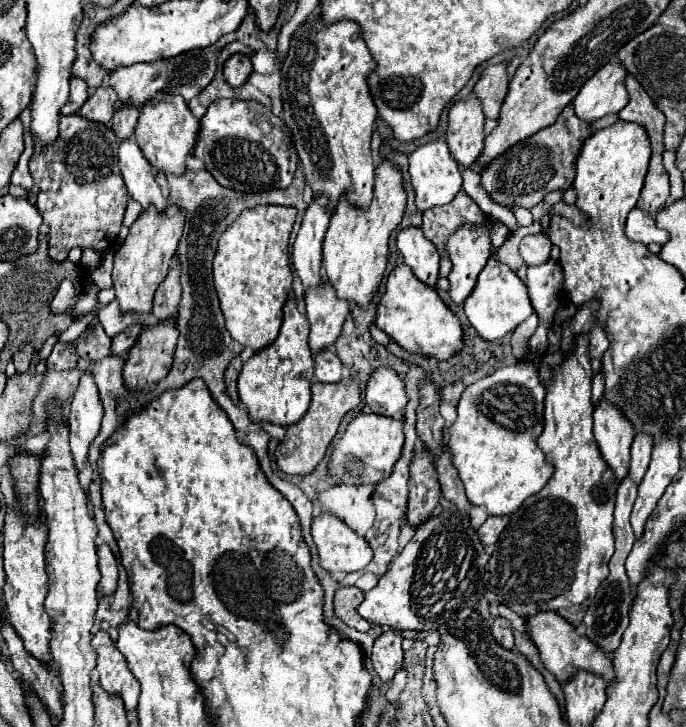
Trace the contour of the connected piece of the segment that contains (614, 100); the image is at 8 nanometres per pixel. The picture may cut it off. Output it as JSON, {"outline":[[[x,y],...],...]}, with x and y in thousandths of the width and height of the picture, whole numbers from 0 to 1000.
{"outline":[[[883,88],[875,94],[837,135],[837,154],[845,165],[866,168],[886,157],[901,157],[915,143],[910,118],[913,96],[904,88]]]}

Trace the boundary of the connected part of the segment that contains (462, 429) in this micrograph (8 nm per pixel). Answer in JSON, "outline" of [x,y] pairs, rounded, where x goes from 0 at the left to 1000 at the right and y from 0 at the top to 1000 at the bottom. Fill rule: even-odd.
{"outline":[[[776,484],[767,495],[729,506],[717,517],[682,531],[668,553],[668,575],[653,591],[653,616],[682,688],[706,696],[717,710],[752,704],[808,652],[808,638],[796,633],[781,611],[793,586],[790,564],[796,536],[784,520],[790,495],[793,490]]]}

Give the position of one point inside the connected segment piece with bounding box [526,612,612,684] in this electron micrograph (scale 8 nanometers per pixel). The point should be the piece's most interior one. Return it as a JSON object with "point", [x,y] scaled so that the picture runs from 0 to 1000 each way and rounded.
{"point":[821,895]}

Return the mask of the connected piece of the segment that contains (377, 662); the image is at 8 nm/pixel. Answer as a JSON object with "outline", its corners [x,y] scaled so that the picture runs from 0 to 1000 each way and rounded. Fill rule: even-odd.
{"outline":[[[574,867],[557,869],[542,891],[542,913],[557,938],[569,938],[574,927],[586,919],[589,894],[586,894],[586,875]]]}

